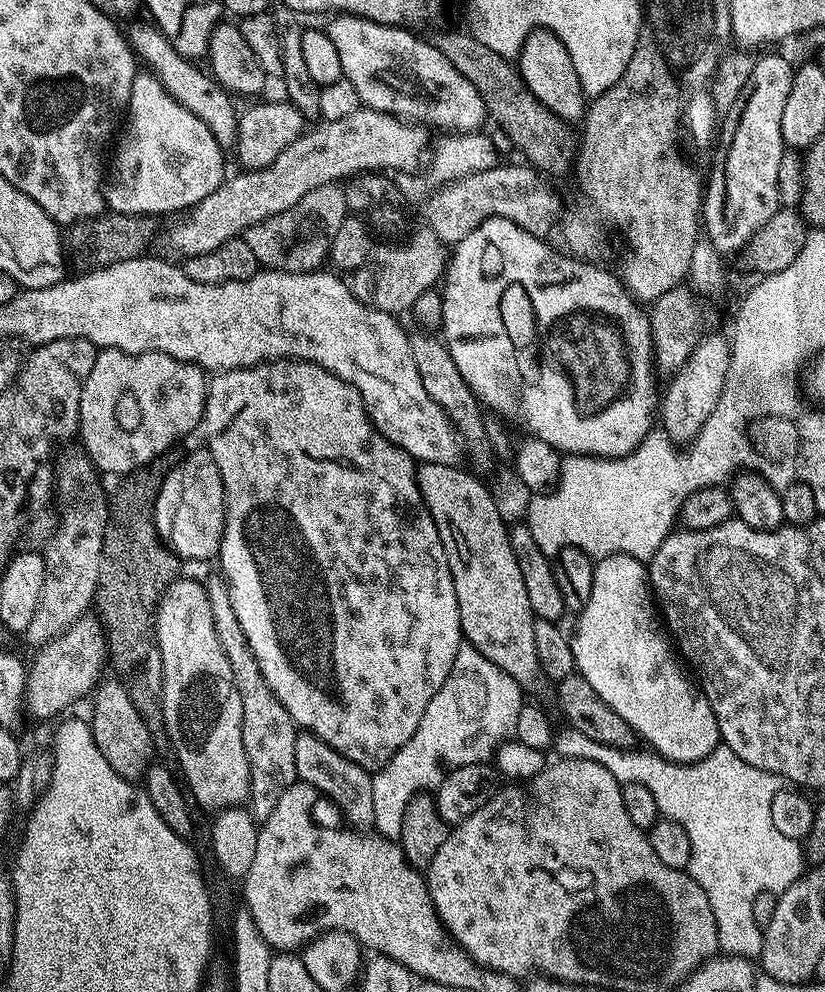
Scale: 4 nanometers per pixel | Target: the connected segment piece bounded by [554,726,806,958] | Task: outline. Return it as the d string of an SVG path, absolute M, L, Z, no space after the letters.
M567 726L557 731L554 741L557 757L598 762L598 766L606 766L606 770L614 774L621 786L638 782L646 786L650 794L654 794L661 817L678 822L682 830L690 834L690 862L686 871L694 878L694 882L698 882L698 886L702 886L706 898L710 898L720 935L719 951L729 956L760 957L764 945L764 930L754 920L754 898L763 891L777 894L785 892L806 871L806 857L801 841L786 838L786 834L774 830L770 802L782 787L780 777L766 770L758 770L758 766L750 766L750 762L742 762L742 758L738 758L738 754L734 754L734 750L730 750L723 742L717 744L716 749L706 758L693 764L675 764L672 760L656 755L655 751L639 752L638 749L636 746L615 748L602 742L594 742L586 738L586 734L578 734L578 730Z

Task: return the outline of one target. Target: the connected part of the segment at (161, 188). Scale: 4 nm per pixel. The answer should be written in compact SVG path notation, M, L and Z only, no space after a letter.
M147 70L137 71L130 86L126 119L119 136L116 184L109 183L104 188L105 205L113 212L153 218L160 218L163 212L180 214L202 202L206 194L214 194L226 179L226 152L210 134L210 126L190 114Z

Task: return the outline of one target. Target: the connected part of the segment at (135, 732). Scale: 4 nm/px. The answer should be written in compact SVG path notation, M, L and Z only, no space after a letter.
M101 679L90 696L92 737L98 750L102 750L102 758L106 758L110 766L114 766L117 774L127 780L140 782L154 760L152 735L142 714L138 714L134 702L130 702L130 694L124 689L123 684L119 679L111 679Z

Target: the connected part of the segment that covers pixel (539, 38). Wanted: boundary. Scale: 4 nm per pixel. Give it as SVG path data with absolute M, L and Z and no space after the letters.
M536 28L524 39L518 57L518 71L524 84L538 98L546 110L553 112L565 122L579 121L586 111L586 97L582 90L582 82L578 78L578 70L574 70L574 62L570 58L570 50L562 46L562 42L549 28Z

